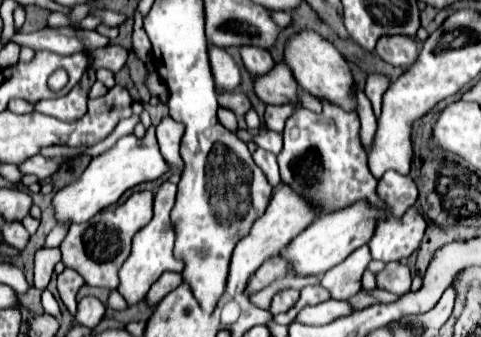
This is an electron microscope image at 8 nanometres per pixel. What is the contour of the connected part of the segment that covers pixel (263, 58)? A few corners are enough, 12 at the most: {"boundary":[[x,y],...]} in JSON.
{"boundary":[[240,46],[240,56],[252,76],[266,74],[274,60],[268,50]]}

